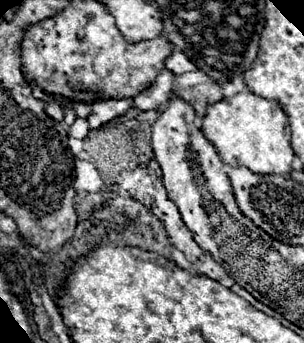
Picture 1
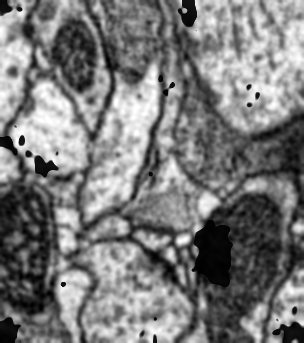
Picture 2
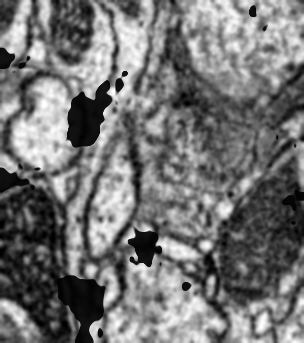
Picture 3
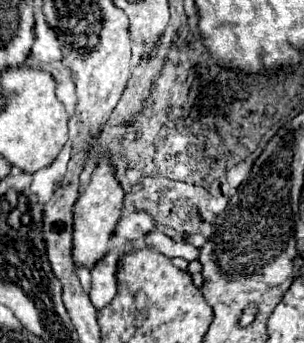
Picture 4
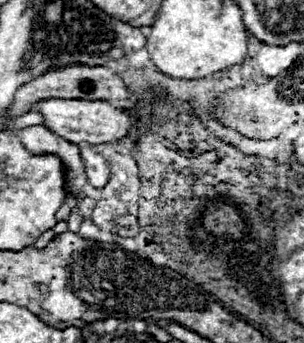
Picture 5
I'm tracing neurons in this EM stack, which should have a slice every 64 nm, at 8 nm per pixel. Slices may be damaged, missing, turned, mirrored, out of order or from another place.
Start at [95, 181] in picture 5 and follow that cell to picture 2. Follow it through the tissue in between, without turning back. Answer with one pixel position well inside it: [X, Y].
[112, 226]

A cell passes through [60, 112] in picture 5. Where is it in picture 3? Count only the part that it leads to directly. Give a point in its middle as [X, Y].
[115, 203]

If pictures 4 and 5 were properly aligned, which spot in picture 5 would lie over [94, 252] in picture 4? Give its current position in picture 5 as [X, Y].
[64, 121]

